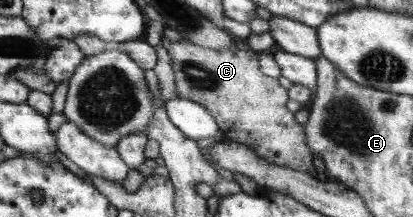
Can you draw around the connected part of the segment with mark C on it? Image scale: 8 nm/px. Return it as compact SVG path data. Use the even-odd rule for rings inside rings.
M164 32L161 33L160 40L162 46L166 47L166 50L170 53L170 58L174 61L174 76L179 97L191 99L195 101L194 103L202 105L220 127L224 140L246 145L261 159L280 167L300 171L311 176L316 175L316 171L312 171L314 169L313 150L310 149L306 135L304 135L304 127L298 125L294 121L295 114L290 113L284 107L288 103L288 93L286 93L284 87L278 85L279 79L270 79L270 77L264 77L260 73L256 53L240 51L237 46L228 49L228 51L224 51L224 49L218 51L182 40L173 43L164 36Z

